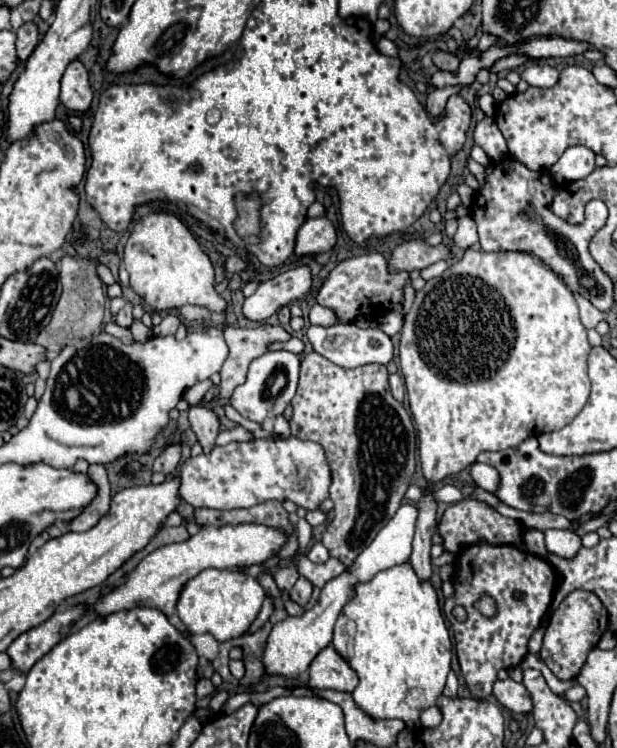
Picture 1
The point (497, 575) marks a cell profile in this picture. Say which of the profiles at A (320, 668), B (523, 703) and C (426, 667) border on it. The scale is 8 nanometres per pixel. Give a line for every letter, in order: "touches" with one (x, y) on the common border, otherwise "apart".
A: apart
B: touches (492, 688)
C: touches (443, 613)

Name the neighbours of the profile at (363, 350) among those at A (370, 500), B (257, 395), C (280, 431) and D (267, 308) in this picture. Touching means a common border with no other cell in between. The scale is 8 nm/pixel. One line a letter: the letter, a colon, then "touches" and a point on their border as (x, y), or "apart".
A: touches (347, 367)
B: apart
C: apart
D: apart

